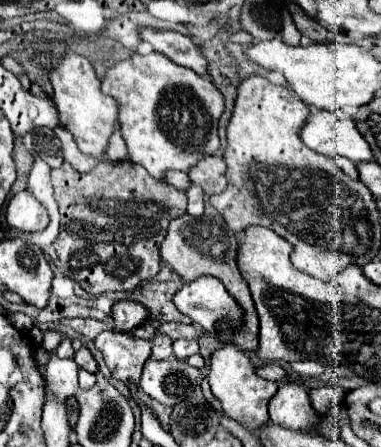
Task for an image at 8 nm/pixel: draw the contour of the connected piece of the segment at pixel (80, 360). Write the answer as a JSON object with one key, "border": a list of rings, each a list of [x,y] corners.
{"border":[[[83,346],[77,354],[75,354],[75,362],[79,364],[79,368],[85,368],[87,372],[97,372],[97,362],[93,358],[93,354],[89,352],[87,346]]]}

